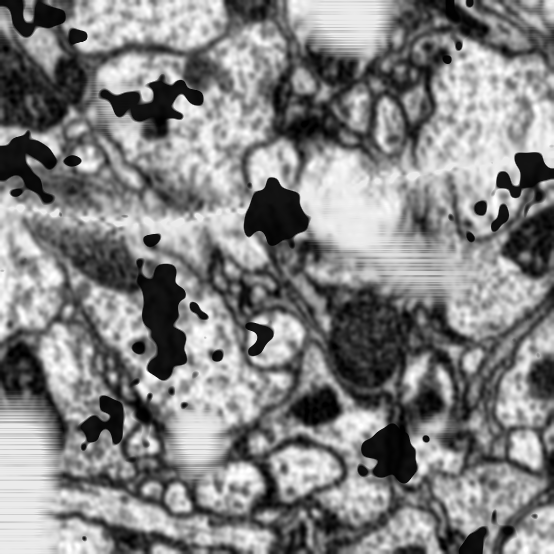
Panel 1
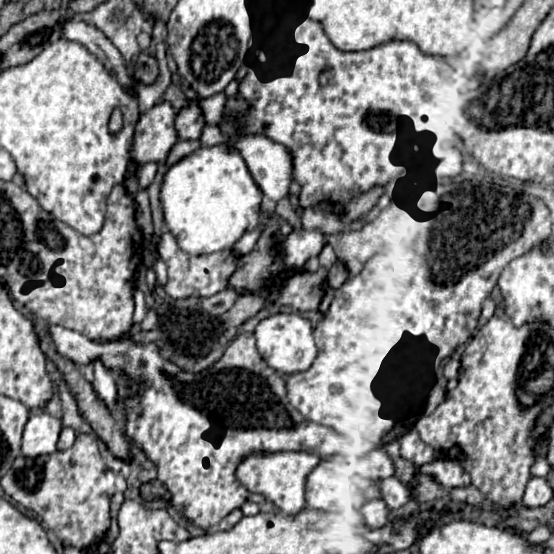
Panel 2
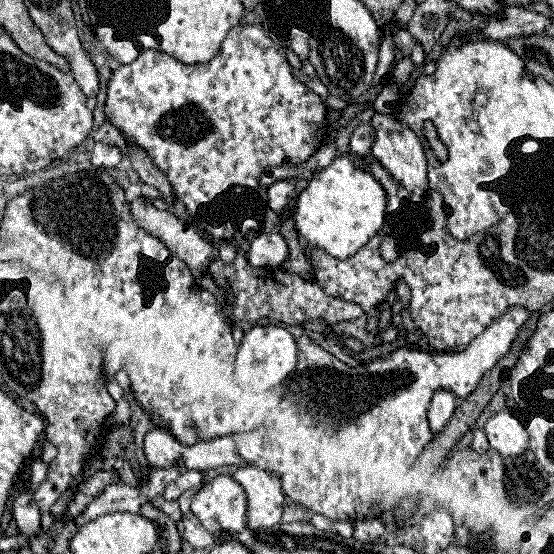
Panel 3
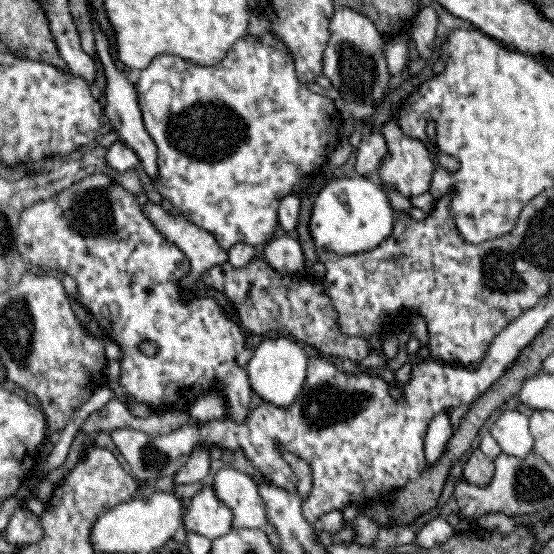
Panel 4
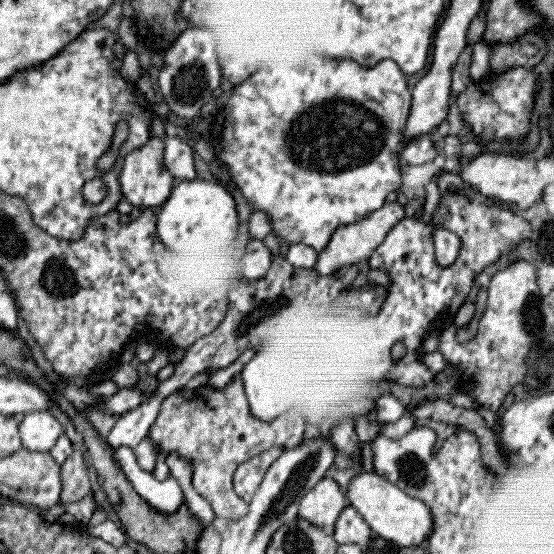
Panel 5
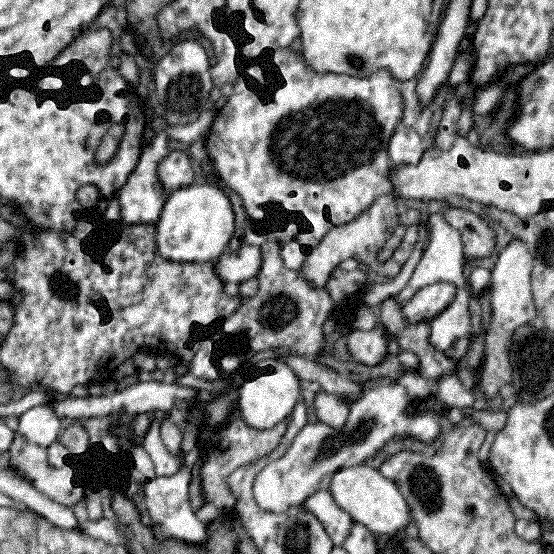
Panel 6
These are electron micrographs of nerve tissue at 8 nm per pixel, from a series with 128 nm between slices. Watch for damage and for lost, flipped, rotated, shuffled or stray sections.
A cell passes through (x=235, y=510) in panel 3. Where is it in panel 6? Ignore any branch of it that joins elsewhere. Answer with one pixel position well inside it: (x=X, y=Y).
(x=360, y=545)

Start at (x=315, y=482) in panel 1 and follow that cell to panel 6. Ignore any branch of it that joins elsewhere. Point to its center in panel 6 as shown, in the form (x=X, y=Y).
(x=337, y=524)

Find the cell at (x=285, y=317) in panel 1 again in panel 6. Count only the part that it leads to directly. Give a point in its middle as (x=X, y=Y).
(x=271, y=390)

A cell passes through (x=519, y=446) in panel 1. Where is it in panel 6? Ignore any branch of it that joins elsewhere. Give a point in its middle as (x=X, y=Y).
(x=40, y=425)

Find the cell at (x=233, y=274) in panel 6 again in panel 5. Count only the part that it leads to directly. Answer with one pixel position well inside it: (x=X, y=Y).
(x=255, y=262)

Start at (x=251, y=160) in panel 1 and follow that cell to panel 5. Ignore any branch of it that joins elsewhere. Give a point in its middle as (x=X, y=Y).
(x=259, y=227)

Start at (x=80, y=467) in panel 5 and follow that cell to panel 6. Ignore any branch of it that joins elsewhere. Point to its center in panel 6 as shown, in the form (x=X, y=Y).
(x=74, y=438)

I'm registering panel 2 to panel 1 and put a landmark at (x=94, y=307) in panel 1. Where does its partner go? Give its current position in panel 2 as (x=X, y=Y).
(x=464, y=313)

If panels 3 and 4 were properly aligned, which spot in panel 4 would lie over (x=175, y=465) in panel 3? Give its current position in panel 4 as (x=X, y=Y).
(x=168, y=462)

